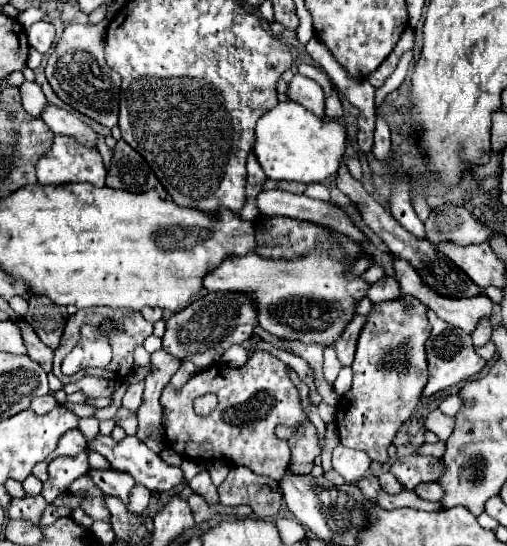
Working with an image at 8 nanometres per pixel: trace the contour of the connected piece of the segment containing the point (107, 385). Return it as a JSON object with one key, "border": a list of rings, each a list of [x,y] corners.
{"border":[[[85,375],[79,381],[67,383],[63,387],[63,391],[67,395],[71,395],[75,391],[83,391],[87,397],[109,397],[113,393],[113,389],[115,389],[115,381],[107,381],[107,379],[93,377],[93,375]]]}

